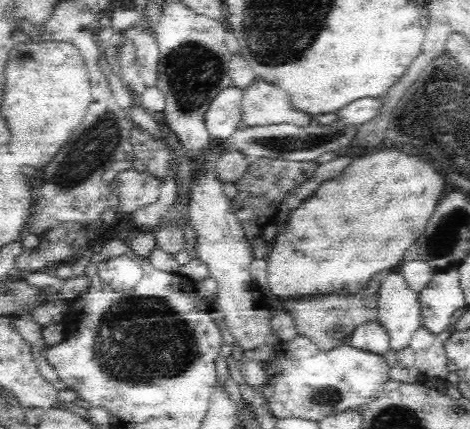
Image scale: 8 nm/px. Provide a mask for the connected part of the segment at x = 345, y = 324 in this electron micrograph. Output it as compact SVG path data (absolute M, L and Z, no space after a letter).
M377 273L365 289L354 294L326 293L320 296L309 296L297 300L284 299L278 306L287 310L294 318L298 335L309 337L321 350L335 349L336 346L347 345L355 328L377 320L377 291L381 281L389 273Z

